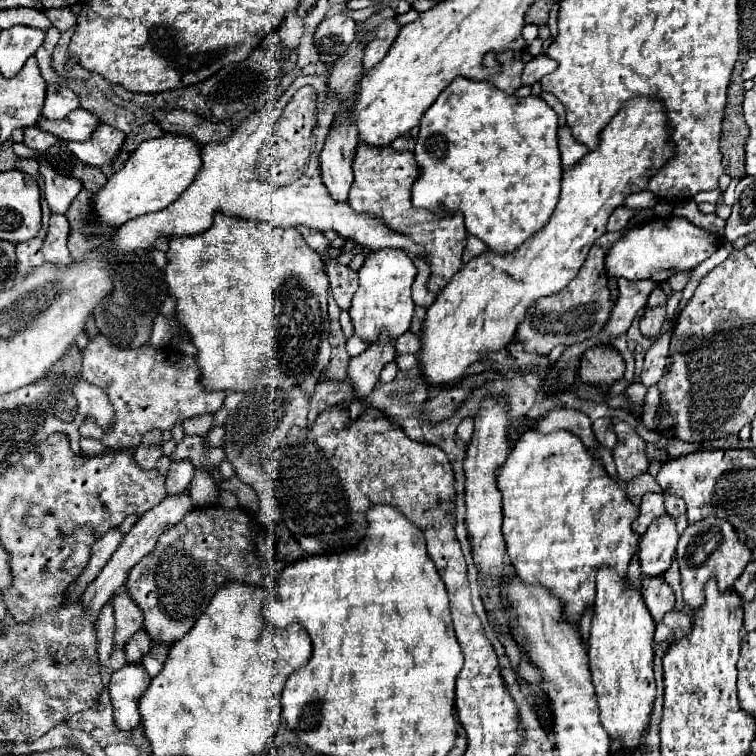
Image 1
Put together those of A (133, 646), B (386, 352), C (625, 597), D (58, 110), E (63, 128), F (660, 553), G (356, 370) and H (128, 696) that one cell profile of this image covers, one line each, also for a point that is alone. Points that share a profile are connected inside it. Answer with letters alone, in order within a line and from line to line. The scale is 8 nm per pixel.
A
B G
C
D
E
F
H

